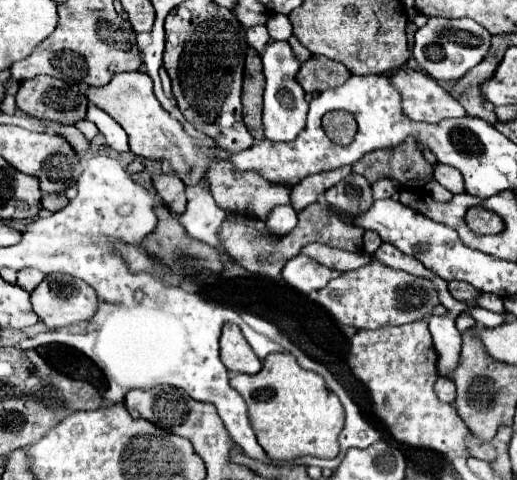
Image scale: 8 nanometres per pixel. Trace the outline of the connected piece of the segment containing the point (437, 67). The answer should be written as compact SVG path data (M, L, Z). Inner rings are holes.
M433 17L415 33L413 57L419 67L437 81L457 81L469 69L483 61L491 47L491 35L473 19L441 19Z

